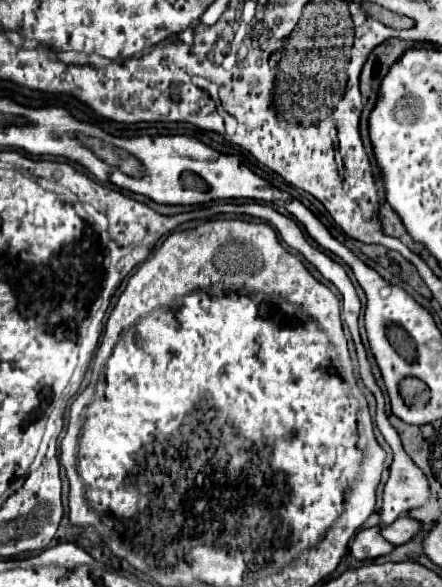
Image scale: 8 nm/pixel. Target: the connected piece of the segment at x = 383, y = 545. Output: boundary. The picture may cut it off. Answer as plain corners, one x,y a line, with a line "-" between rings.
371,527
371,529
361,529
351,545
351,553
357,561
365,561
365,559
377,559
381,555
391,553
393,545
389,545
387,541
381,541
381,535
377,535
379,527

